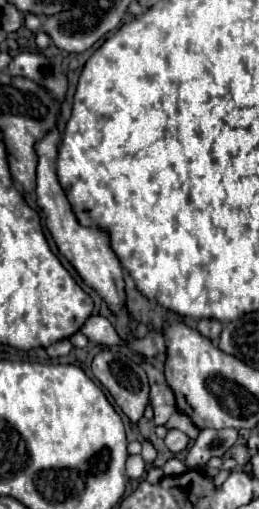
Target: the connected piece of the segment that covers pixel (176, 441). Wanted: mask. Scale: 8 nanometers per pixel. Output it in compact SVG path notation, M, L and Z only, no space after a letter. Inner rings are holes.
M174 429L174 431L168 431L168 435L166 435L164 443L166 443L166 447L176 455L176 453L180 453L180 451L184 451L184 449L188 447L190 439L188 439L188 435L186 435L186 433L182 433L182 431Z

